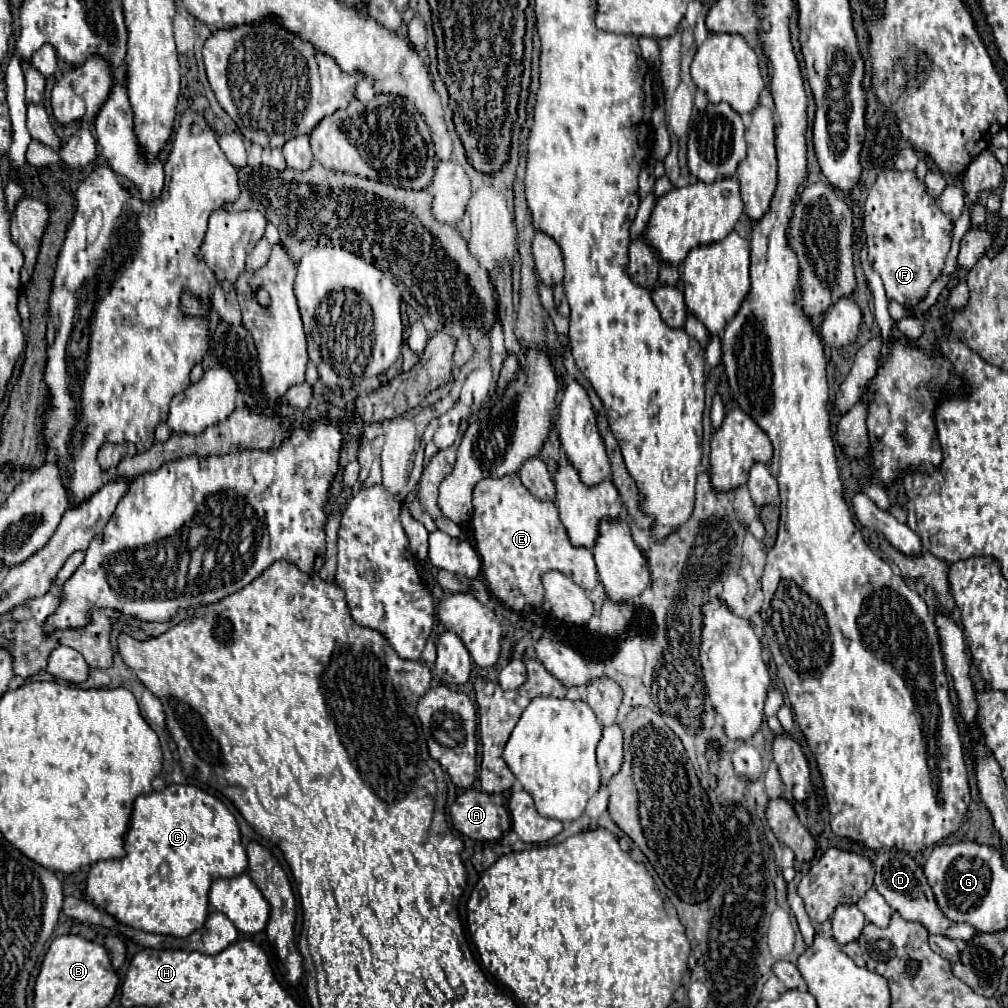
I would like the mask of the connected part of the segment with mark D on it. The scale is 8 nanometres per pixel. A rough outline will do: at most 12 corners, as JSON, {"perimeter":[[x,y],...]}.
{"perimeter":[[898,849],[878,851],[876,891],[932,935],[970,941],[972,925],[948,921],[922,867]]}

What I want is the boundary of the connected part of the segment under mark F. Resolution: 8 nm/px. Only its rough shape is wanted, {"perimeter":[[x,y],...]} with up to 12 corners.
{"perimeter":[[914,171],[866,199],[868,261],[888,299],[922,299],[952,221]]}

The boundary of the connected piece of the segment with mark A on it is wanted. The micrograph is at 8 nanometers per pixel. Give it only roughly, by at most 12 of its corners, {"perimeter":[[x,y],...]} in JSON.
{"perimeter":[[478,789],[450,807],[462,835],[498,841],[512,827],[510,813]]}

